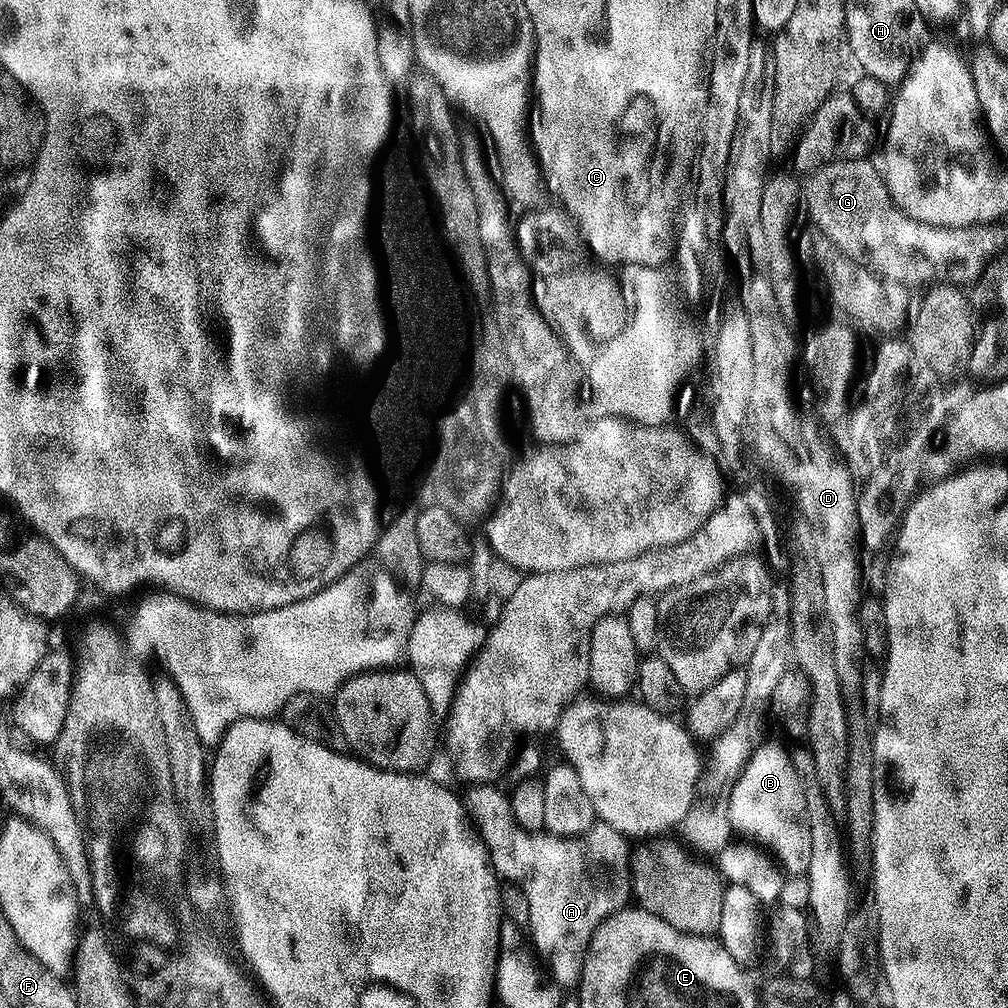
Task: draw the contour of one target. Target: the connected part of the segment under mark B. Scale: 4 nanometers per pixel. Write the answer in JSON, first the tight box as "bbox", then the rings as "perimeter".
{"bbox":[728,740,810,877],"perimeter":[[[770,740],[763,741],[757,746],[730,794],[728,813],[733,833],[771,853],[776,863],[789,877],[804,876],[807,873],[810,866],[810,830],[806,822],[804,786],[800,775],[794,770],[792,757],[787,747],[784,749],[782,745],[770,742]]]}

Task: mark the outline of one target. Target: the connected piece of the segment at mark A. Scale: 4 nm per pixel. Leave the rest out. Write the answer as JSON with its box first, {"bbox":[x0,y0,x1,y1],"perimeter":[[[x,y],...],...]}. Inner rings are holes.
{"bbox":[467,786,633,989],"perimeter":[[[472,786],[467,791],[467,815],[486,846],[497,877],[517,884],[526,894],[530,905],[526,928],[533,949],[561,989],[575,989],[598,926],[621,911],[633,895],[629,837],[599,822],[580,836],[528,832],[518,826],[511,799],[496,786]]]}

